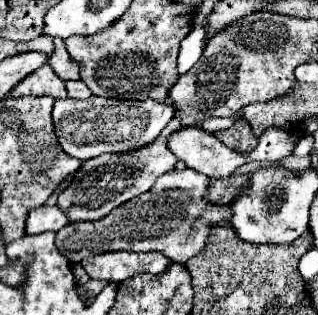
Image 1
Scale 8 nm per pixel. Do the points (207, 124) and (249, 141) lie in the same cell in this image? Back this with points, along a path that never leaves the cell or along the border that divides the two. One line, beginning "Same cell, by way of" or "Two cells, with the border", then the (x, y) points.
Two cells, with the border (214, 134), (215, 132), (219, 132), (219, 130), (229, 129), (232, 125), (235, 125), (236, 118)

